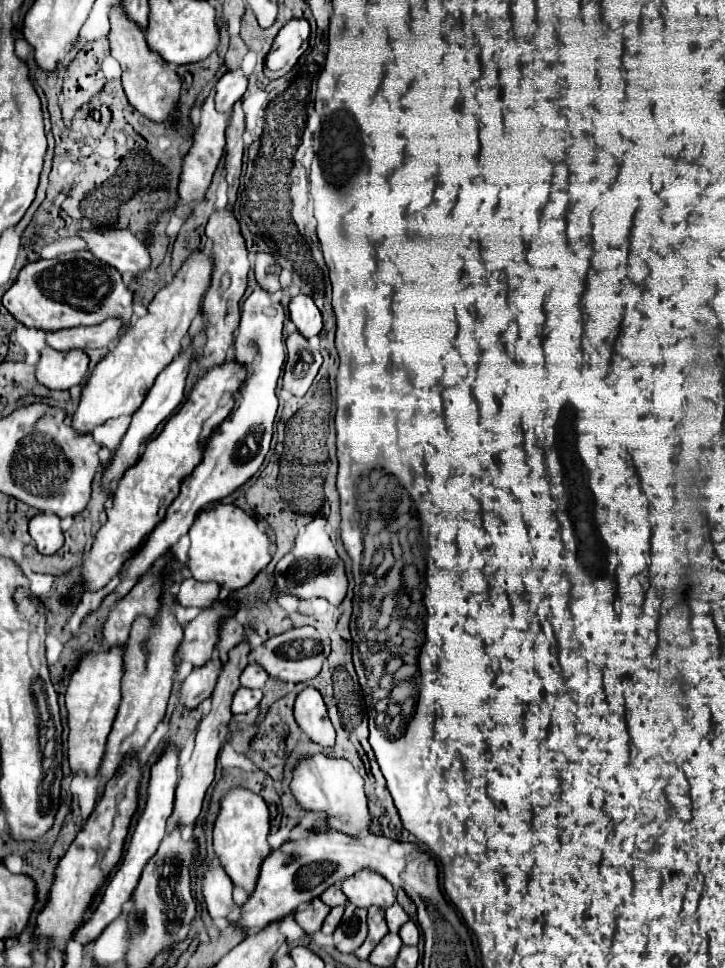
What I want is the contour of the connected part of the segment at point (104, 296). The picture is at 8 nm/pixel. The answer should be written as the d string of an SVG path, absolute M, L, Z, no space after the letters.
M86 249L58 255L56 259L38 259L26 263L20 269L14 285L4 293L2 303L16 321L42 331L94 325L108 317L120 317L128 327L132 317L132 293L122 283L120 273L114 267L98 261Z

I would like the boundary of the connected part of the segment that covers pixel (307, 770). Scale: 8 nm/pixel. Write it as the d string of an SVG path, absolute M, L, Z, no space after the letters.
M322 753L302 759L290 787L302 809L328 815L328 827L338 829L342 833L368 831L370 813L368 813L366 795L364 795L364 781L348 761L336 759L332 755L322 755Z

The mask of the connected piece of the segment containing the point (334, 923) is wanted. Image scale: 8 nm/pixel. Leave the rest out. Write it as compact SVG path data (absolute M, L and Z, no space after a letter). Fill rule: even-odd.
M334 907L334 909L328 913L328 917L326 917L324 925L322 925L322 933L332 935L332 933L336 931L340 919L342 919L342 913L344 913L344 907Z

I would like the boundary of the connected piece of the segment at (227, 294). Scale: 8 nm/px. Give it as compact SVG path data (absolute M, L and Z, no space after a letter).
M220 209L210 215L206 225L206 235L212 243L212 257L214 257L214 273L212 285L204 297L204 309L208 313L208 327L206 327L206 341L200 349L200 375L206 373L210 367L220 365L226 361L228 349L234 343L234 329L240 321L240 299L246 291L246 277L248 277L248 251L244 237L240 233L240 223L236 221L232 209Z

